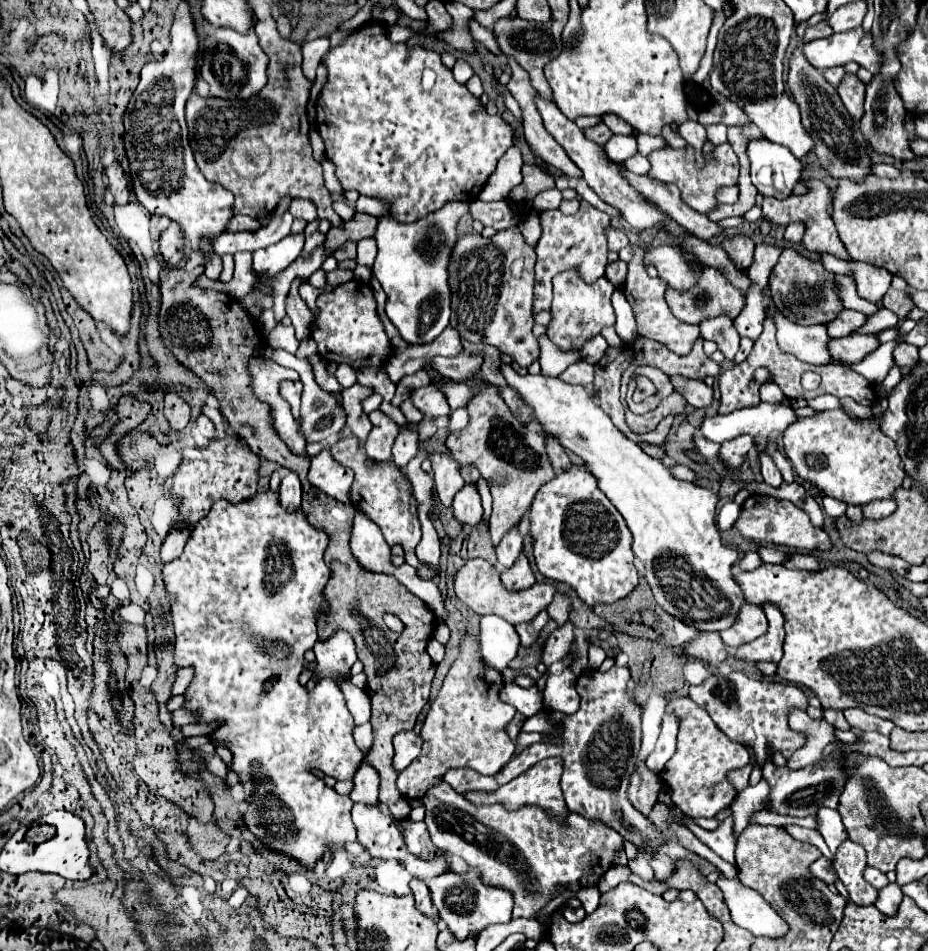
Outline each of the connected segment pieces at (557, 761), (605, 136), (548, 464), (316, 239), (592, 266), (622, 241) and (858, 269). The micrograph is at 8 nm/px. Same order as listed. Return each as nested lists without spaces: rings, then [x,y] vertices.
[[[548,757],[538,761],[536,765],[532,765],[526,773],[518,775],[516,779],[512,779],[510,783],[498,787],[496,791],[464,791],[464,799],[470,801],[472,805],[494,805],[500,803],[506,811],[518,811],[526,805],[534,805],[540,807],[542,811],[546,811],[548,817],[558,817],[558,819],[566,819],[568,817],[568,807],[564,803],[562,797],[562,789],[560,789],[560,777],[564,771],[564,761],[560,757]]]
[[[600,121],[598,125],[594,125],[594,127],[586,127],[584,129],[584,135],[590,139],[590,141],[594,141],[594,143],[598,143],[598,145],[604,145],[608,139],[610,139],[610,129]]]
[[[464,351],[458,357],[434,357],[430,365],[444,377],[456,383],[464,383],[472,391],[472,399],[468,401],[468,413],[472,413],[472,425],[468,425],[464,433],[450,433],[446,447],[460,467],[474,465],[480,471],[480,475],[488,481],[494,499],[490,515],[490,535],[492,535],[492,545],[496,547],[510,529],[520,525],[524,513],[532,505],[536,491],[546,481],[552,481],[552,477],[556,477],[552,461],[546,453],[546,437],[516,421],[516,417],[500,397],[496,385],[480,377],[474,377],[482,365],[480,355],[468,355]]]
[[[318,219],[308,223],[304,229],[304,249],[300,257],[310,257],[310,253],[324,241],[324,235],[318,231]]]
[[[580,201],[580,209],[576,215],[564,215],[558,209],[542,211],[538,213],[540,225],[542,225],[542,237],[536,245],[536,285],[534,285],[534,311],[550,309],[552,301],[552,275],[562,271],[578,271],[584,281],[596,281],[604,275],[604,269],[608,265],[606,261],[606,229],[610,227],[612,217],[596,207],[592,207],[586,201]]]
[[[608,229],[608,249],[618,253],[622,247],[628,247],[628,237],[624,231],[616,231],[616,229]]]
[[[820,255],[820,259],[822,259],[822,265],[832,273],[854,275],[858,295],[870,303],[878,303],[890,287],[892,273],[886,269],[872,267],[868,263],[858,263],[858,261],[846,263],[846,261],[840,261],[832,255]]]

